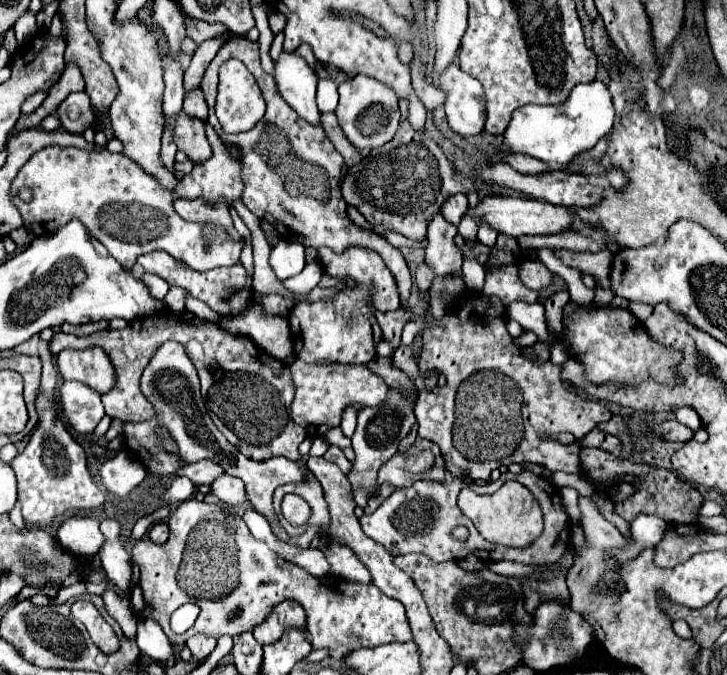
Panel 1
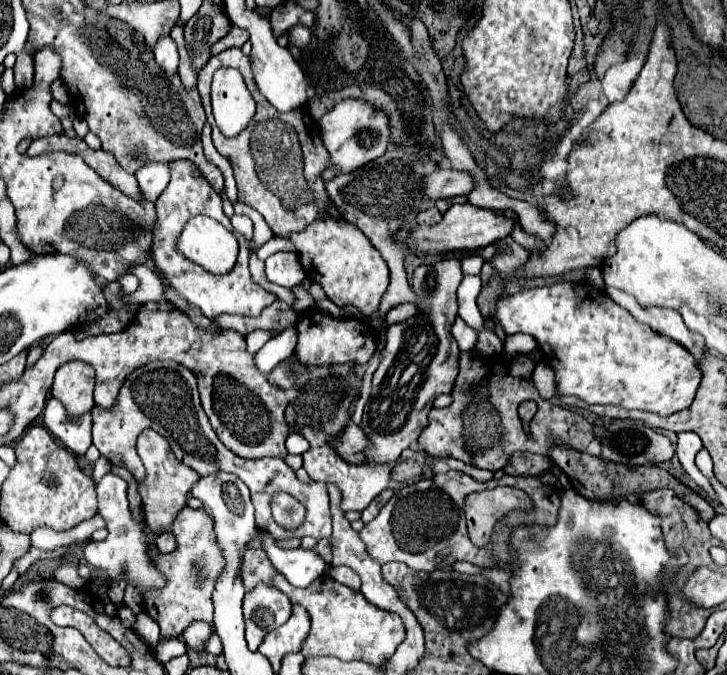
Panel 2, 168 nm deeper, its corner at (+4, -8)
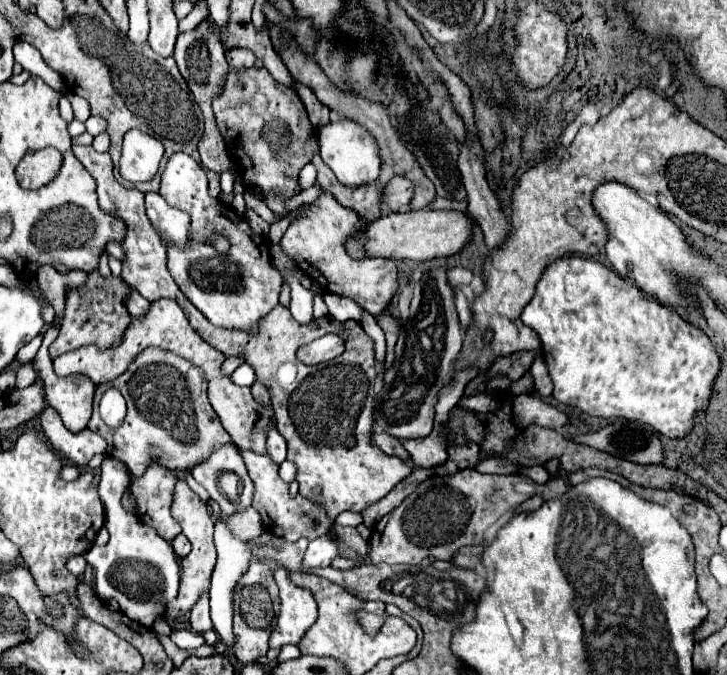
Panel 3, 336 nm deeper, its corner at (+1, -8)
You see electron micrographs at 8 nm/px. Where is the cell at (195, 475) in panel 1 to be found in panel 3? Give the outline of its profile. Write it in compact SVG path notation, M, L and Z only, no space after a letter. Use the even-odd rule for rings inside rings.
M152 463L142 477L130 477L130 493L136 497L136 515L166 541L172 541L180 533L180 525L170 515L176 481L176 475L158 463Z

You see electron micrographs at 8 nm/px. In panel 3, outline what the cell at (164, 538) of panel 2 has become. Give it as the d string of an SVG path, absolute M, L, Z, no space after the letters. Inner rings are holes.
M182 533L172 541L172 547L174 547L174 551L176 551L178 557L186 557L190 553L190 541Z

